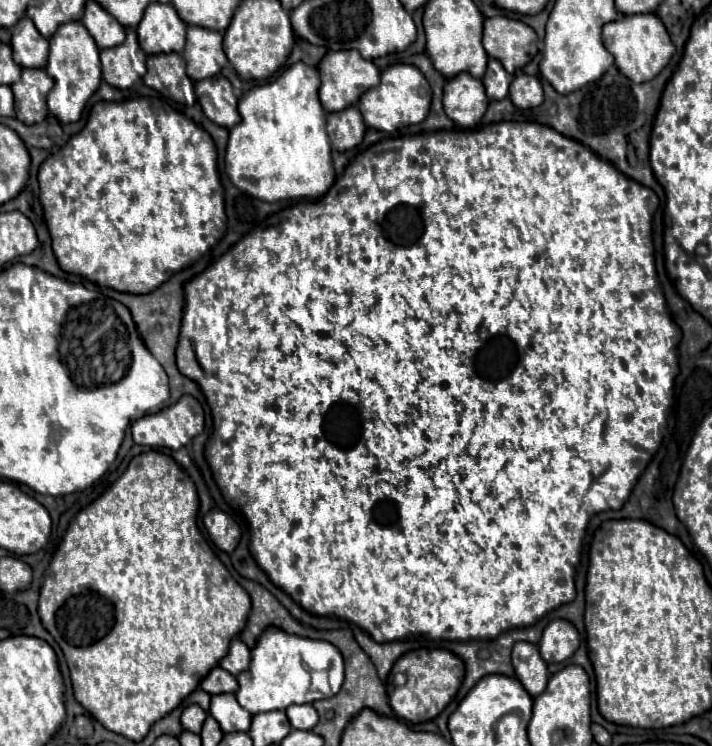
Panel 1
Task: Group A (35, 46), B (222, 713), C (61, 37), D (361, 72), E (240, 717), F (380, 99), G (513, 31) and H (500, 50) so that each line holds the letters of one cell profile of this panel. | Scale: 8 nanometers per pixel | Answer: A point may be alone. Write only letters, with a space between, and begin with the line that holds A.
A
B E
C
D
F
G H

